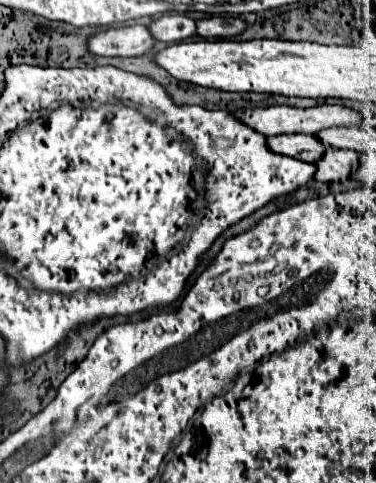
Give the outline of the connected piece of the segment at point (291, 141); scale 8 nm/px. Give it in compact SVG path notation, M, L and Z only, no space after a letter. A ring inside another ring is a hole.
M283 134L283 136L271 136L267 138L267 144L271 150L293 156L305 162L319 162L319 158L329 150L329 146L323 146L319 138L311 134Z

